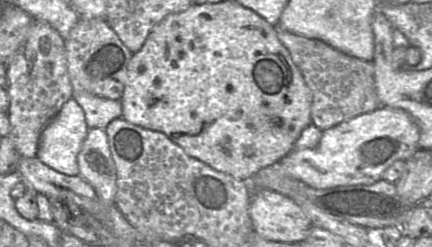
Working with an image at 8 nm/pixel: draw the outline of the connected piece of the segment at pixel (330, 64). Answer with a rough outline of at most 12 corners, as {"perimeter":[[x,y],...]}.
{"perimeter":[[275,29],[324,131],[382,106],[372,61]]}

